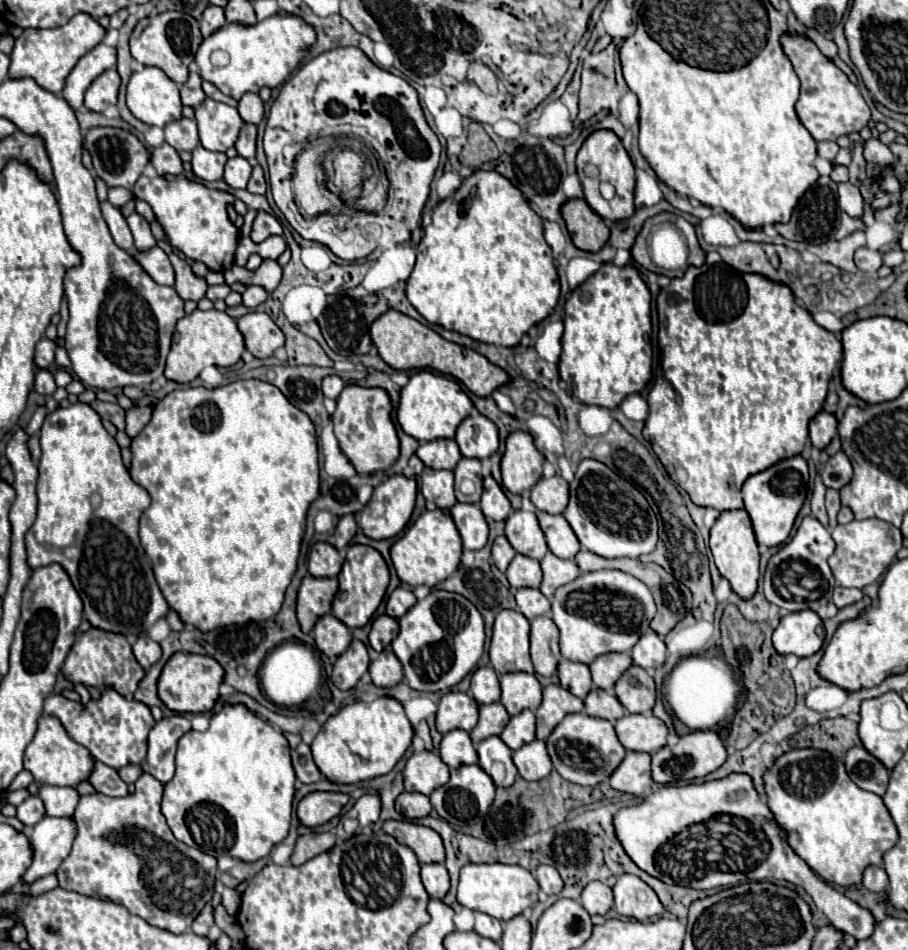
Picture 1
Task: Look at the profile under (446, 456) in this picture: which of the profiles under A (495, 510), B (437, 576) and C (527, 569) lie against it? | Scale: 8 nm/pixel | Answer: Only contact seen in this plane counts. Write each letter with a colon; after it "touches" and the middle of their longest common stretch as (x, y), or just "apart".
A: apart
B: apart
C: apart

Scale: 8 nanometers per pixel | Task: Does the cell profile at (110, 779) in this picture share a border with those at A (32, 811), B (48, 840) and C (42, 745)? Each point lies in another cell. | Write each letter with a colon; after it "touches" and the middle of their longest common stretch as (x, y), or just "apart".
A: apart
B: apart
C: touches (91, 770)

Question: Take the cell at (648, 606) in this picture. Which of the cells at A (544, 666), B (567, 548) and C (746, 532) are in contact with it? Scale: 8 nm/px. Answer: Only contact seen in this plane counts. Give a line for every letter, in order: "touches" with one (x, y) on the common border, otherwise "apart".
A: touches (558, 635)
B: apart
C: apart

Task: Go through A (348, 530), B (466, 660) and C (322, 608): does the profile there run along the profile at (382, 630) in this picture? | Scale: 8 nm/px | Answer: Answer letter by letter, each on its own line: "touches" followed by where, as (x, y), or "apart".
A: apart
B: touches (398, 632)
C: apart

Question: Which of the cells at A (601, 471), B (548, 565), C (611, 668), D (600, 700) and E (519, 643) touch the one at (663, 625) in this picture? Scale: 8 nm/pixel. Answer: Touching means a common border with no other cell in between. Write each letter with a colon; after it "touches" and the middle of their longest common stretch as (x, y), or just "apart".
A: touches (609, 558)
B: touches (577, 565)
C: apart
D: apart
E: apart

